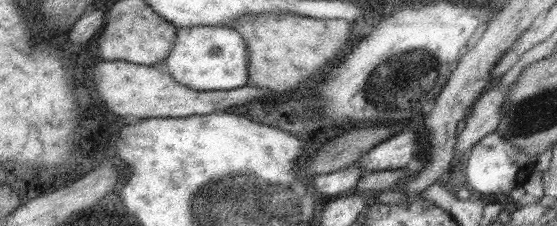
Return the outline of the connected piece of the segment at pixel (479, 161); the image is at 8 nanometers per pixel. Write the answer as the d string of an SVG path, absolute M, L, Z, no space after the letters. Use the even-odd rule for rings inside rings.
M498 133L486 134L472 145L465 166L465 180L468 188L478 193L498 193L521 186L533 170L534 158L524 153L520 147L502 139Z

